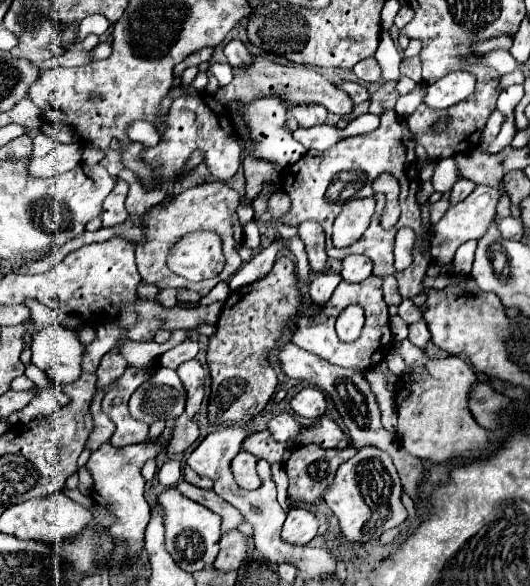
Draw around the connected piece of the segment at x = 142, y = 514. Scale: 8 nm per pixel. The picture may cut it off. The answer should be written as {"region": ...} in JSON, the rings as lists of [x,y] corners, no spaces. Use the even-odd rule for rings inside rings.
{"region":[[[104,443],[98,451],[94,451],[86,463],[94,477],[94,489],[92,497],[96,503],[102,503],[116,515],[116,523],[110,527],[110,535],[114,539],[122,539],[128,543],[128,555],[134,557],[142,549],[144,529],[150,521],[150,505],[144,499],[144,477],[142,477],[142,465],[148,459],[156,459],[164,451],[164,443],[140,443],[140,445],[128,445],[122,449],[114,449],[110,443]]]}

